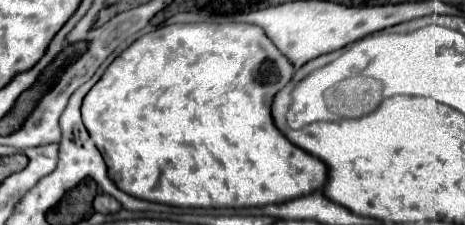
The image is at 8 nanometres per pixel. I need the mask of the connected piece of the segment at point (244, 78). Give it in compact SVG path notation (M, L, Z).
M177 23L151 31L127 47L105 71L105 75L95 83L95 87L85 95L81 113L83 125L87 127L91 139L107 159L109 177L121 191L135 195L145 201L175 205L175 207L261 207L267 203L283 203L295 199L295 195L307 195L307 191L317 191L325 185L327 167L317 157L305 153L303 149L289 143L271 119L273 95L291 81L295 67L291 61L269 41L259 25L247 23Z

